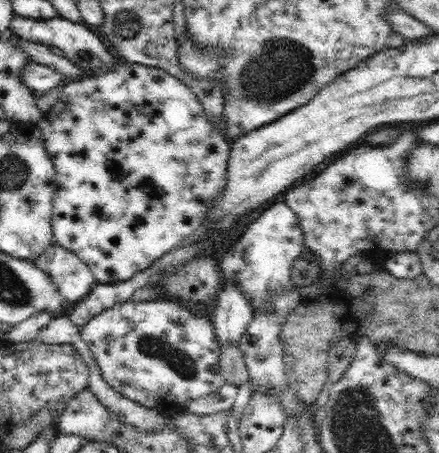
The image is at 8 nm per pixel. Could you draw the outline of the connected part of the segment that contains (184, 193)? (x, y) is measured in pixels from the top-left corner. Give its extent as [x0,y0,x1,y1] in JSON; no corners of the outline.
[37,59,230,284]

